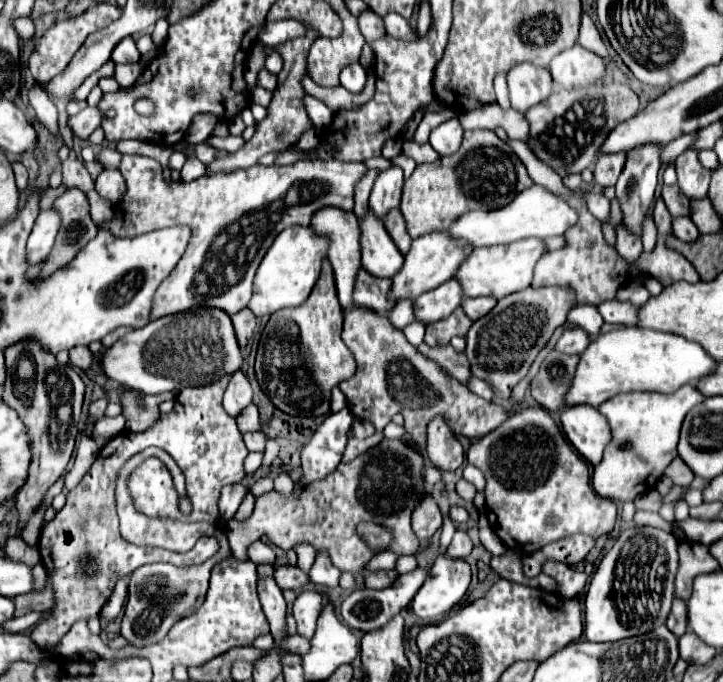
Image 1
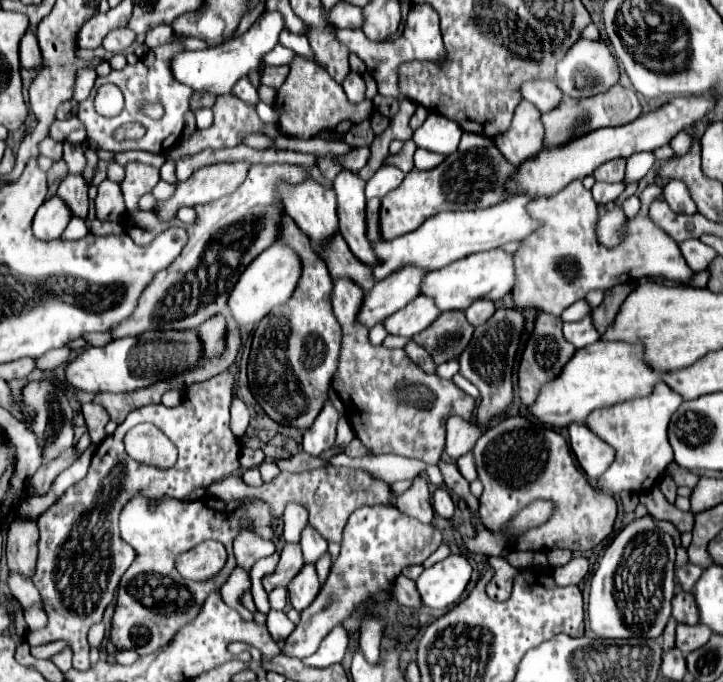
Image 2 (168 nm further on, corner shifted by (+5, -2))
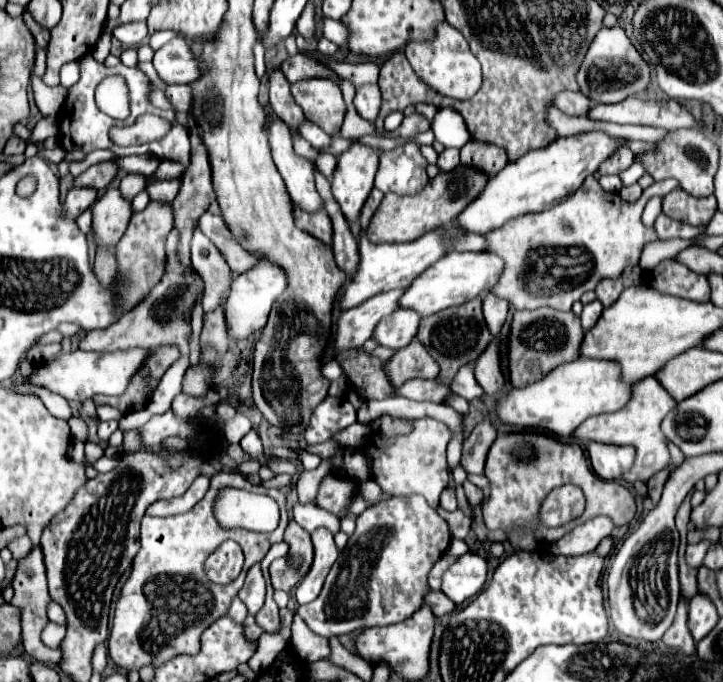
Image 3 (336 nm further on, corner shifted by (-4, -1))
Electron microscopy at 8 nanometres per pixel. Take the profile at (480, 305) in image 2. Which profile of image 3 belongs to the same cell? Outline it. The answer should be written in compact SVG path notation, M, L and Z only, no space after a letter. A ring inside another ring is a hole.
M493 293L485 295L483 299L483 315L485 315L485 321L487 321L487 327L493 335L497 335L507 319L507 313L509 313L509 303L505 299L499 299L495 297Z

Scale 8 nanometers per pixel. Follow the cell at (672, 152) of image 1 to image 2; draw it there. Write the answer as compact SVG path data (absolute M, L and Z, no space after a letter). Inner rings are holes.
M654 152L634 154L632 158L628 158L628 164L626 164L626 180L634 180L634 182L642 180L654 162L656 162Z

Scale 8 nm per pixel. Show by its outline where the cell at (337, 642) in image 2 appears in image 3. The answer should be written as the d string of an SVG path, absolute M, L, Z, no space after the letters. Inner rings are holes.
M297 614L294 615L293 627L291 627L291 645L305 663L313 663L313 661L325 659L329 655L327 639L313 633Z

